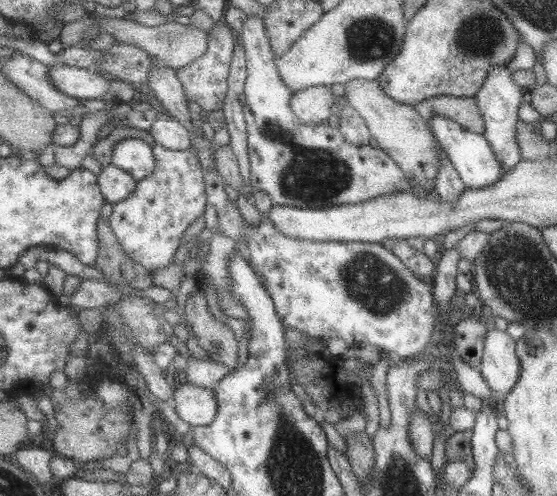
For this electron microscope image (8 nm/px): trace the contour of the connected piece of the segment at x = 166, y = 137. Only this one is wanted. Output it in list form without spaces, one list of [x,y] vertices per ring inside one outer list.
[[[159,113],[151,129],[156,142],[171,150],[191,150],[194,147],[192,132],[171,114]]]

